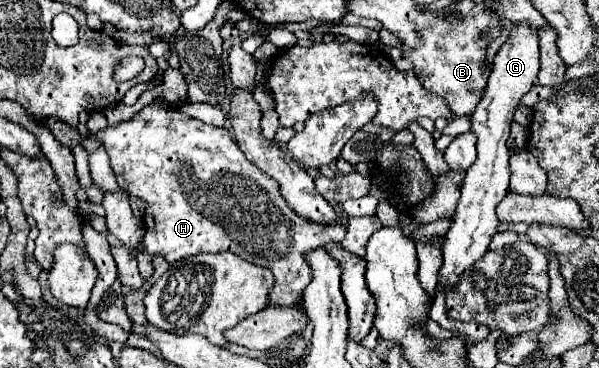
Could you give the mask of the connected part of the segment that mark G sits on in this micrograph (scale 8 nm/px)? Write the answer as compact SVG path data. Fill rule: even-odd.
M514 22L508 40L500 46L500 50L494 56L492 74L488 78L484 98L480 100L476 112L470 116L472 132L478 138L478 158L472 164L472 168L466 172L462 184L462 198L456 208L454 224L446 234L446 242L442 248L444 264L440 268L438 282L444 284L446 288L450 284L456 284L464 268L472 266L476 260L480 260L480 256L484 256L492 236L498 232L500 220L496 216L496 206L502 200L502 196L508 192L508 184L510 184L510 166L508 166L510 154L506 140L510 134L512 116L520 106L524 94L536 84L538 70L540 70L538 30L528 22Z

